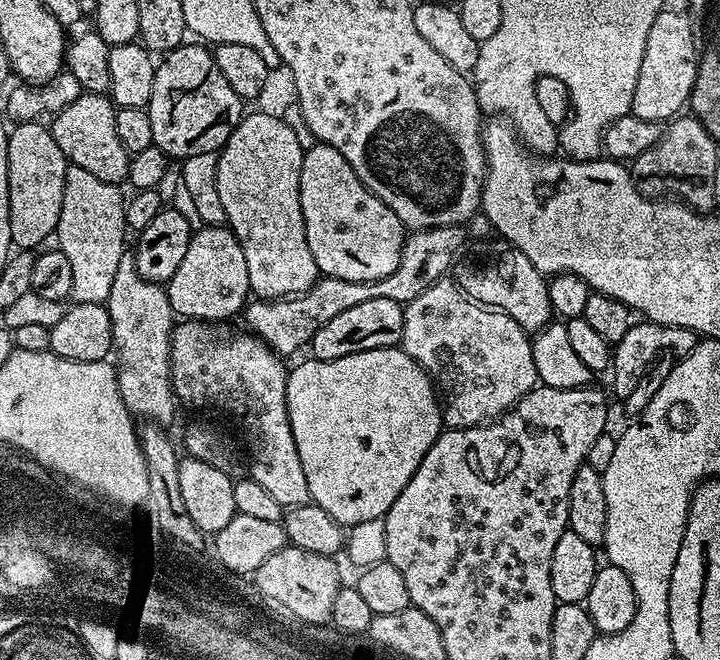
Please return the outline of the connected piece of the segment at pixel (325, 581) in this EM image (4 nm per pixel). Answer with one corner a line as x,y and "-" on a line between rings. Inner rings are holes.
285,546
254,573
257,584
257,593
261,597
273,600
280,608
285,608
292,616
297,616
300,620
305,620
311,626
324,626
331,621
330,606
334,604
334,594
342,587
340,572
336,569
337,561
331,556
314,554
310,550
302,550

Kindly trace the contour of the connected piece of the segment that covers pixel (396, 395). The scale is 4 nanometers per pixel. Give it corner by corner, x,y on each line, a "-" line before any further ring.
400,346
346,354
346,358
334,358
333,360
305,358
296,369
293,367
288,373
286,406
290,418
290,430
294,434
294,446
298,446
298,458
302,458
302,470
306,473
306,486
310,486
311,503
326,510
326,514
330,514
330,518
334,518
341,526
381,519
390,510
390,506
394,506
394,498
402,494
406,482
410,482
422,458
426,458
430,446
440,437
442,431
442,404
438,399
437,389
423,366
414,358
410,358
410,354
406,354
403,347

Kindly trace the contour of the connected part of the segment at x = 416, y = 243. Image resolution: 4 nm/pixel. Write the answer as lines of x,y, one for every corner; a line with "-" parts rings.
451,224
442,228
427,228
421,232
412,232
402,246
402,258
398,262
398,270
394,274
386,274
386,278
374,282
346,282
342,278
325,276
317,279
310,290
298,296
286,296
283,300
253,299
243,309
243,327
252,335
267,344
277,356
289,358
300,347
311,341
312,335
330,318
342,314
342,310
350,310
362,302
370,302
370,298
391,298
393,302
408,304
422,290
430,290
434,282
445,279
453,267
454,261
461,255
465,247
463,227

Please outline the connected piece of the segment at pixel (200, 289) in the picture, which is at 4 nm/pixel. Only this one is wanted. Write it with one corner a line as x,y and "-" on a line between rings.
200,226
193,231
192,241
186,246
186,255
182,258
182,266
174,270
174,278
170,278
166,285
170,306
173,308
177,317
185,320
206,320
209,322
228,322
232,315
239,313
241,309
249,303
250,300
250,274
246,274
246,254
242,254
242,246
238,238
232,233
231,228
227,226

